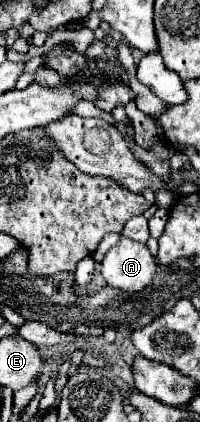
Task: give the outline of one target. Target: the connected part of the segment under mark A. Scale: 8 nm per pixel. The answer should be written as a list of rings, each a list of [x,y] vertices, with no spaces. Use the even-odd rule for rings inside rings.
[[[121,236],[121,242],[117,242],[101,262],[101,274],[103,274],[105,282],[109,286],[115,286],[115,288],[121,288],[127,292],[143,290],[153,280],[155,272],[157,272],[157,262],[155,262],[155,256],[149,252],[147,244],[125,238],[125,236]]]

